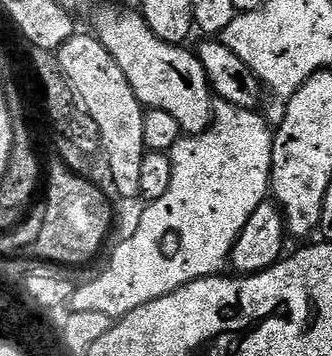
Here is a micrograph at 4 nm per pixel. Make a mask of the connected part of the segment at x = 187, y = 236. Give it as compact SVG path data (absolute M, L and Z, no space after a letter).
M222 100L214 102L214 117L210 120L210 126L203 133L193 135L184 135L170 148L170 162L172 163L172 183L168 186L168 191L160 199L149 202L145 206L146 210L142 213L142 218L138 221L138 226L131 231L130 237L126 237L114 249L114 254L110 257L110 262L102 269L99 277L91 279L87 285L78 285L74 294L71 295L68 302L68 309L71 313L76 312L96 312L110 318L117 319L119 317L127 317L132 311L136 311L136 307L144 307L153 301L160 301L166 298L169 293L176 291L180 287L184 287L193 281L199 281L205 277L219 276L227 268L230 252L236 243L236 239L240 239L240 231L244 231L244 223L248 223L248 219L252 219L252 211L256 211L256 207L260 207L262 202L267 200L270 193L270 172L272 171L272 147L274 146L274 133L272 125L269 125L261 112L241 109Z

